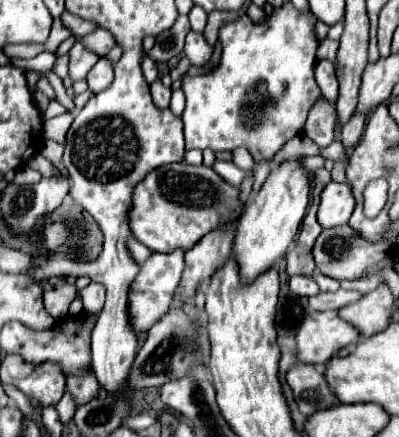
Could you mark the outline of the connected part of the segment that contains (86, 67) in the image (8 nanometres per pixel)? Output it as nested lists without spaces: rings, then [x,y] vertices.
[[[76,40],[76,44],[70,48],[68,56],[70,56],[68,74],[70,74],[72,82],[76,82],[76,80],[84,80],[86,74],[90,72],[90,68],[98,62],[98,56],[96,56],[94,52],[86,50],[86,48],[82,46],[80,40]]]

